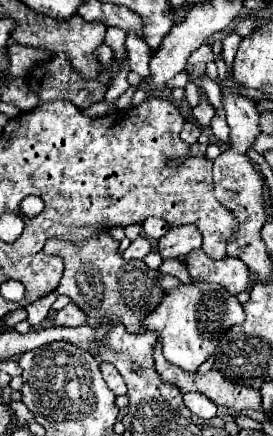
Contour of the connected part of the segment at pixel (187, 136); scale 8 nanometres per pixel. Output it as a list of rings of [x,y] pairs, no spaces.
[[[186,122],[184,128],[182,128],[182,132],[180,132],[180,138],[182,138],[182,142],[186,142],[186,144],[194,144],[200,134],[202,134],[202,130],[200,130],[194,122]]]

